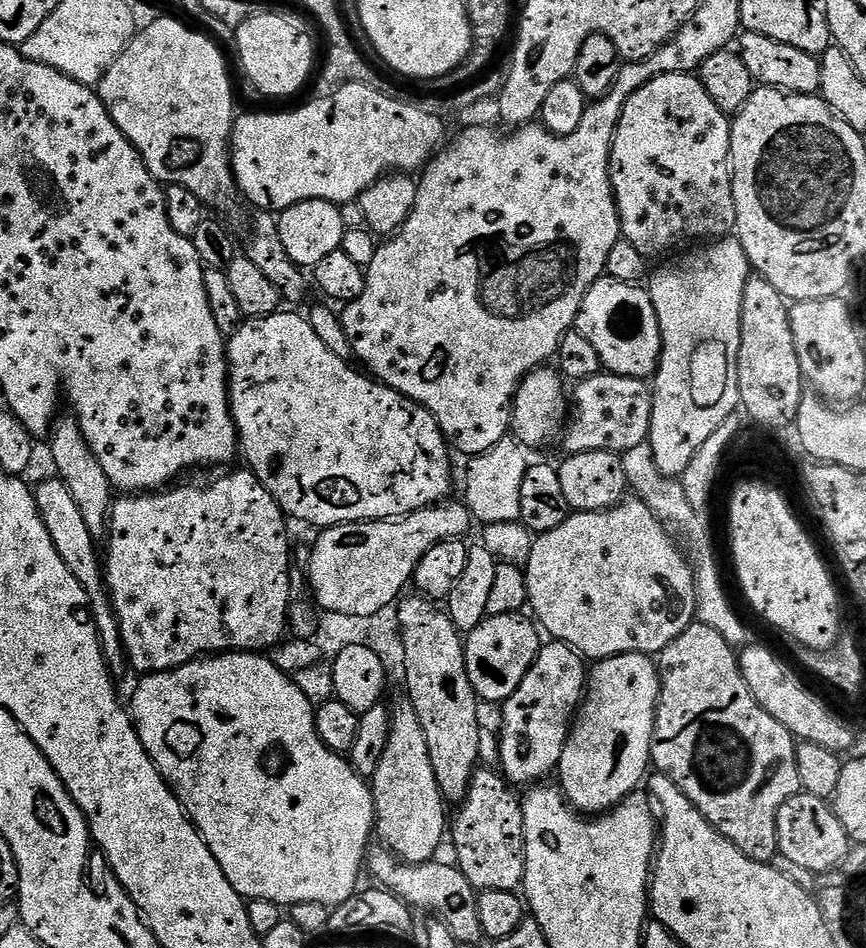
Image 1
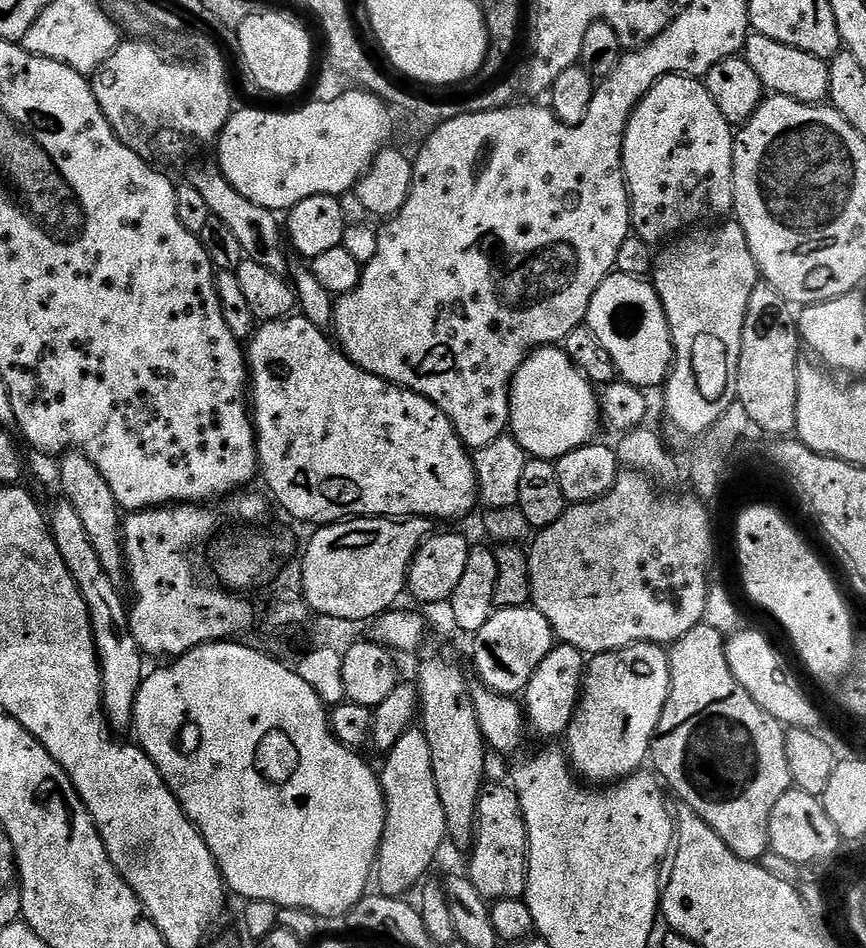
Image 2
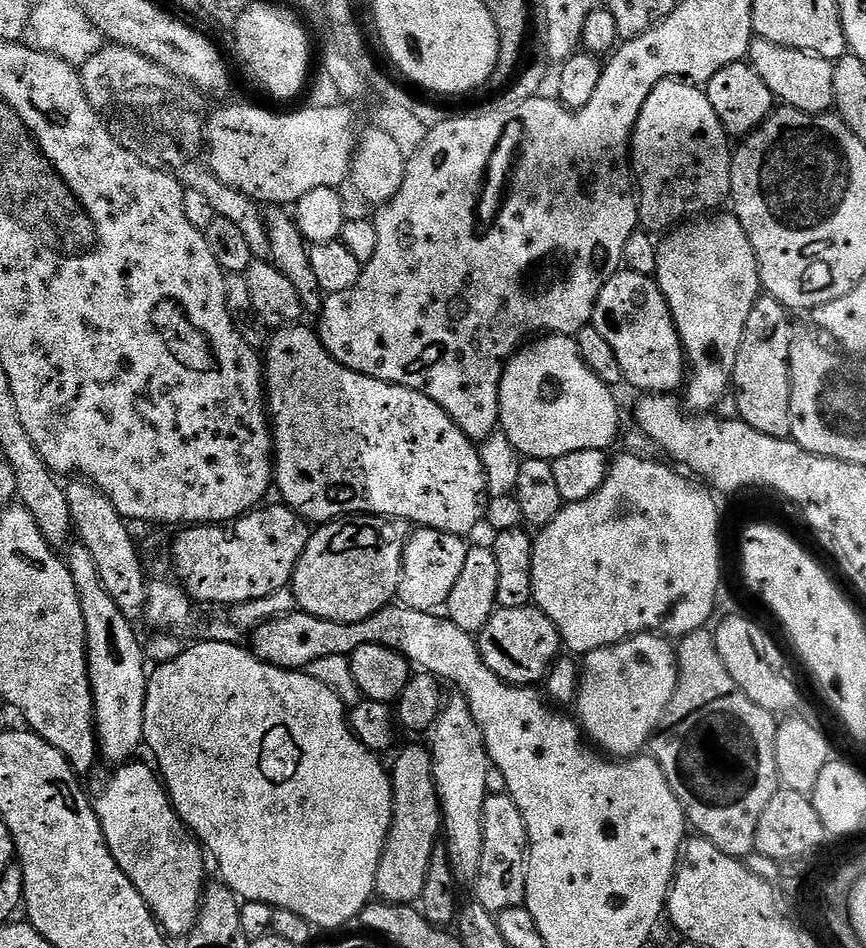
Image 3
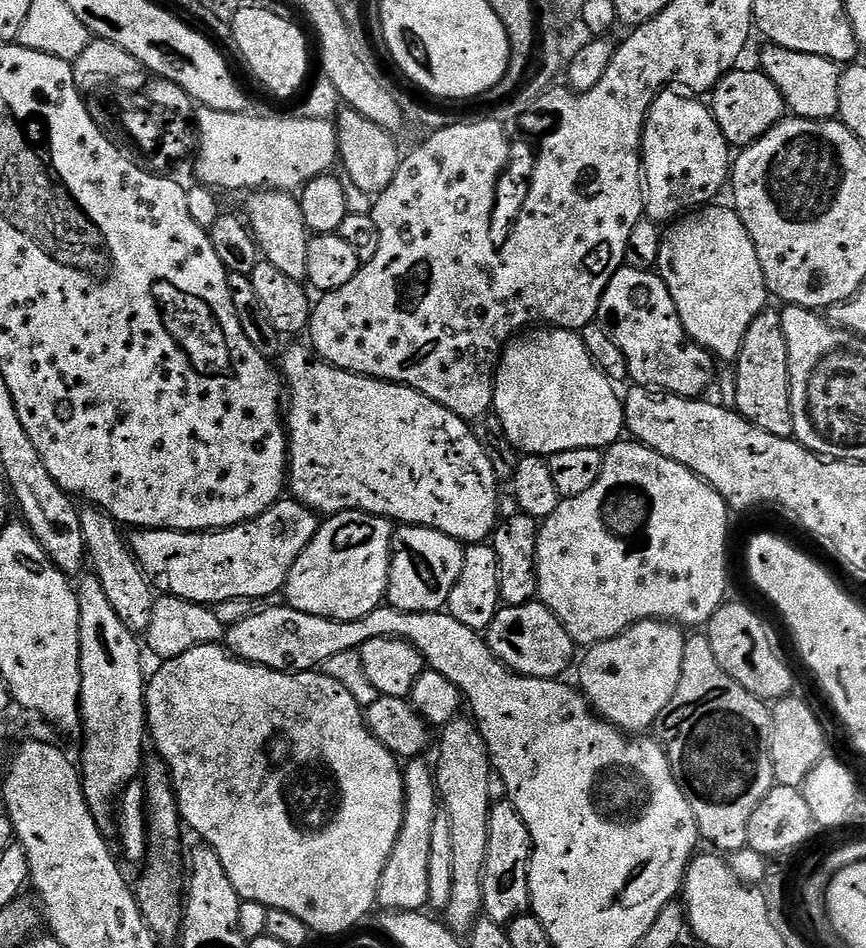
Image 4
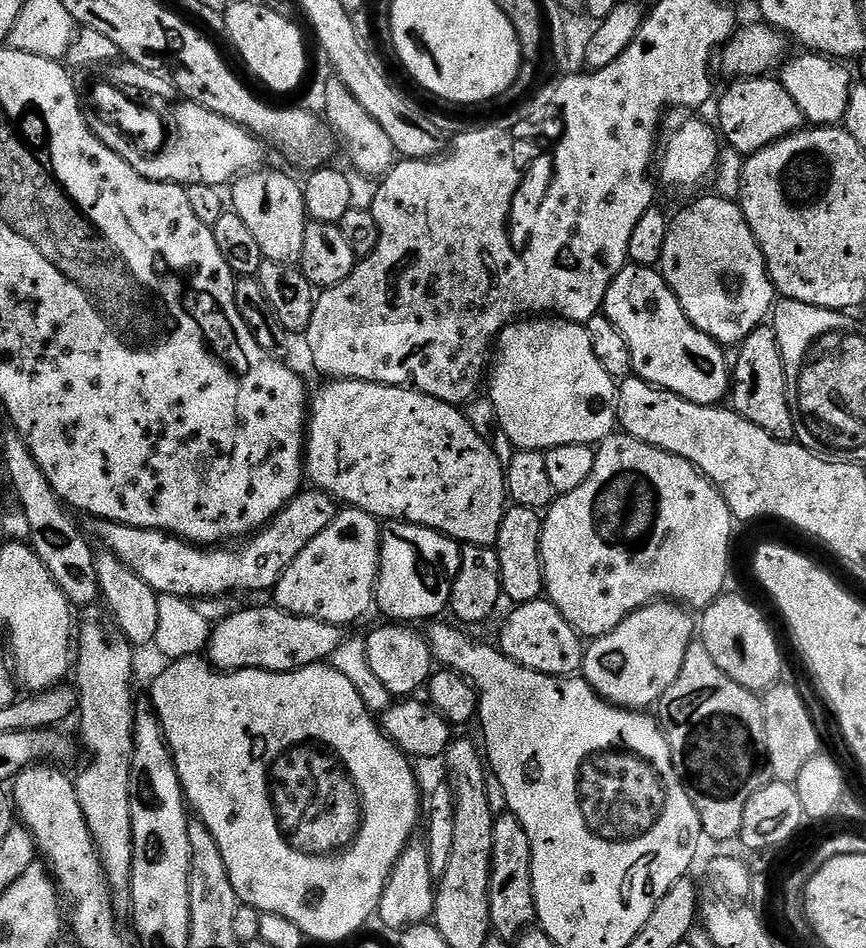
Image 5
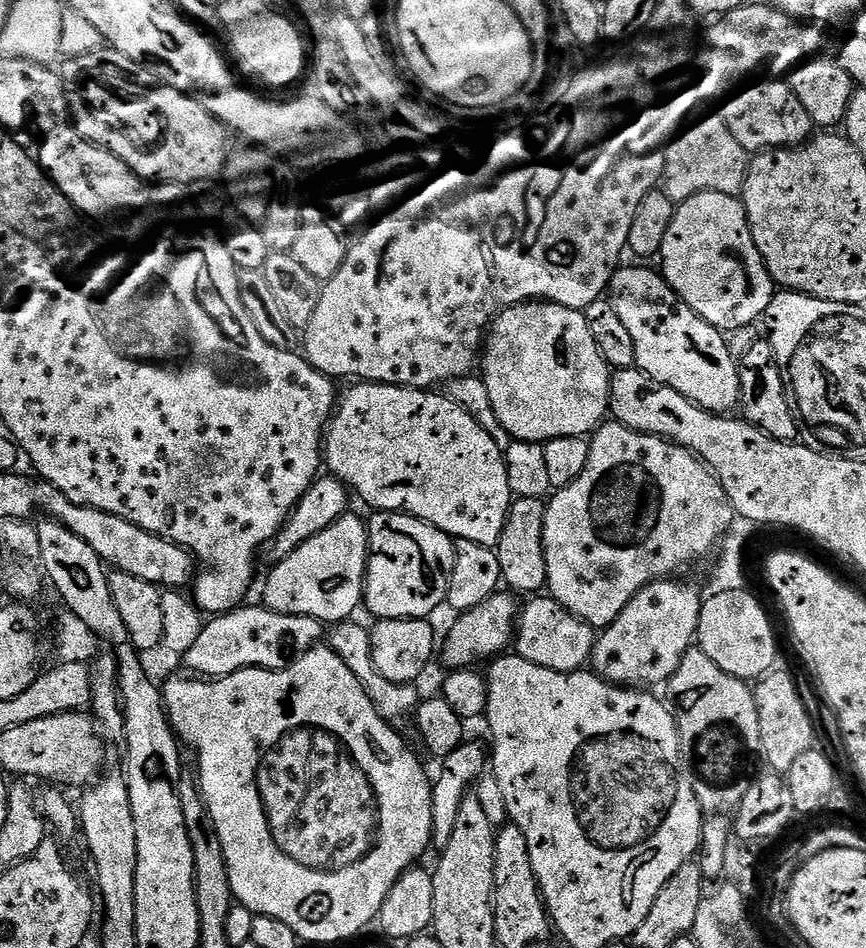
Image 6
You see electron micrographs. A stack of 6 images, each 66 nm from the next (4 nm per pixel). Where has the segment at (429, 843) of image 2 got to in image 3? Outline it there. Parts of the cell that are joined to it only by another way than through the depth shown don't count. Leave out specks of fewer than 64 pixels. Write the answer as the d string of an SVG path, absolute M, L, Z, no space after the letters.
M412 744L409 748L402 749L397 754L396 761L390 764L390 775L392 777L392 825L388 831L388 840L384 843L382 858L378 862L375 895L389 904L412 906L419 901L422 886L426 886L426 870L430 870L432 851L438 846L442 836L440 799L436 793L431 751L420 744Z

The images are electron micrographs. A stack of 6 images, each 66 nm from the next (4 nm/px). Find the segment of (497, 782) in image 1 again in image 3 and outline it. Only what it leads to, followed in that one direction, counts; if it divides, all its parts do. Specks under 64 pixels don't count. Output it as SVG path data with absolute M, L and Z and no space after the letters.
M507 792L488 795L484 807L484 841L482 866L474 885L475 903L486 906L493 914L518 908L524 904L528 885L528 831L526 818L518 810L518 802Z

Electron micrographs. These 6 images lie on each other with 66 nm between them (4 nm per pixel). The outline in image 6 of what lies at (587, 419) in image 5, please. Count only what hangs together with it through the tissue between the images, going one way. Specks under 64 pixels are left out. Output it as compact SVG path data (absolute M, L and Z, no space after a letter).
M551 302L516 304L492 323L482 352L482 379L490 390L490 407L513 441L545 445L554 438L587 437L605 423L611 409L611 367L598 350L587 315Z

